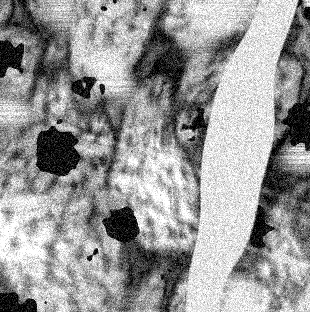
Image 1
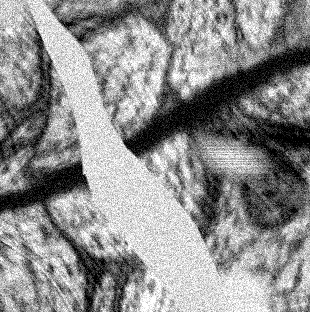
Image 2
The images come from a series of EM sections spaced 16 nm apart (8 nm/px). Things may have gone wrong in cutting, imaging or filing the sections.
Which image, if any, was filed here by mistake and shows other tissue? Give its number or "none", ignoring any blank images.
none

